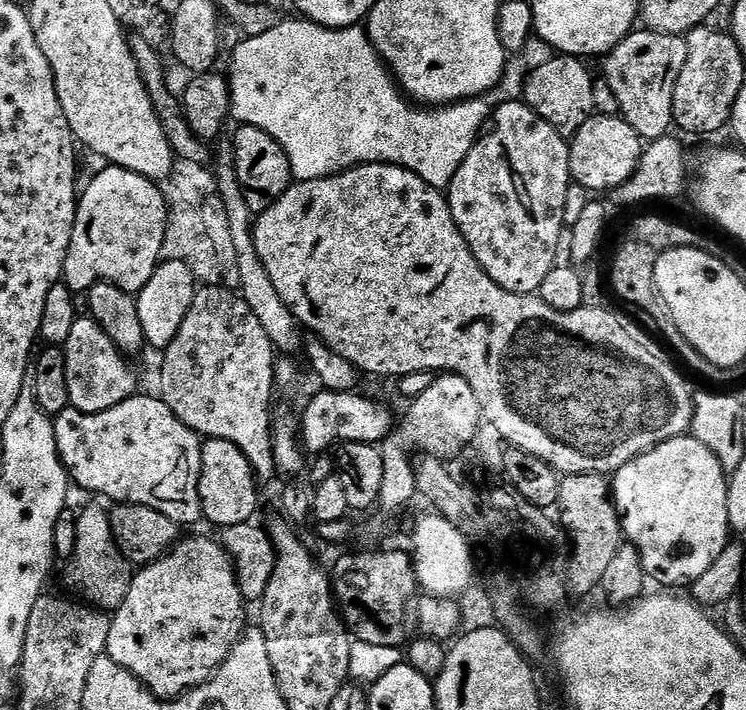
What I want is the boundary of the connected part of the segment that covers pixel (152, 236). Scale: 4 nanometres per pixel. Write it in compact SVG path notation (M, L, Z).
M104 166L85 188L83 185L79 193L70 250L64 263L63 283L76 294L87 293L89 288L101 282L117 284L122 290L139 294L162 262L159 255L163 235L166 234L167 216L167 202L164 201L164 193L157 181L147 180L142 174L134 174L125 168Z

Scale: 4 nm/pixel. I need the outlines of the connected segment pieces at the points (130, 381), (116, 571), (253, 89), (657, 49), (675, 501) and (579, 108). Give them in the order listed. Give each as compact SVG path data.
M81 315L74 322L74 330L70 330L70 338L62 345L66 362L66 384L68 386L68 402L86 414L98 414L102 410L110 410L131 396L137 395L140 380L134 369L128 365L129 357L121 352L119 346L112 341L110 334L102 330L102 326L91 315Z
M99 497L81 512L76 522L76 542L72 558L64 570L64 582L74 591L71 593L87 600L101 611L115 612L120 608L122 602L126 600L126 595L130 592L134 576L134 566L122 554L113 533L110 502L107 497Z
M281 19L280 24L267 31L266 34L241 39L241 44L233 50L232 76L230 75L230 87L232 89L231 115L235 119L237 116L241 125L249 124L255 128L261 128L273 136L284 147L284 152L287 154L288 159L292 161L292 175L297 181L321 180L327 176L334 176L338 172L346 172L349 168L356 168L360 164L396 164L400 168L405 168L414 174L418 174L431 188L447 189L454 178L454 174L458 174L466 154L470 154L470 150L476 145L477 140L480 139L486 125L489 123L490 108L488 112L487 99L460 100L457 104L443 106L414 106L413 101L405 95L400 85L397 84L396 77L392 75L388 65L384 63L383 56L372 44L372 40L368 37L368 33L363 27L327 28L321 24L315 24L313 20L295 19Z
M651 30L629 32L618 47L603 57L603 79L608 81L614 98L618 98L619 115L640 135L641 140L651 142L673 131L672 103L674 86L682 66L686 66L688 41L683 35Z
M692 434L675 436L658 446L654 446L649 452L644 452L638 458L626 462L626 466L622 466L614 474L614 479L611 481L611 492L615 499L616 508L620 513L623 535L626 537L627 543L633 544L638 550L642 558L644 575L649 581L657 580L660 583L657 585L660 586L676 586L672 584L690 586L698 578L702 578L702 574L706 574L706 570L710 570L710 566L714 566L714 558L718 558L718 554L722 554L722 550L730 543L730 529L727 516L728 483L729 477L726 475L723 466L720 465L719 458L702 442L698 442L695 435Z
M563 54L553 55L553 60L540 64L528 76L524 84L522 99L541 116L550 126L554 126L566 138L572 137L577 130L596 112L594 98L594 76L588 73L583 59Z

